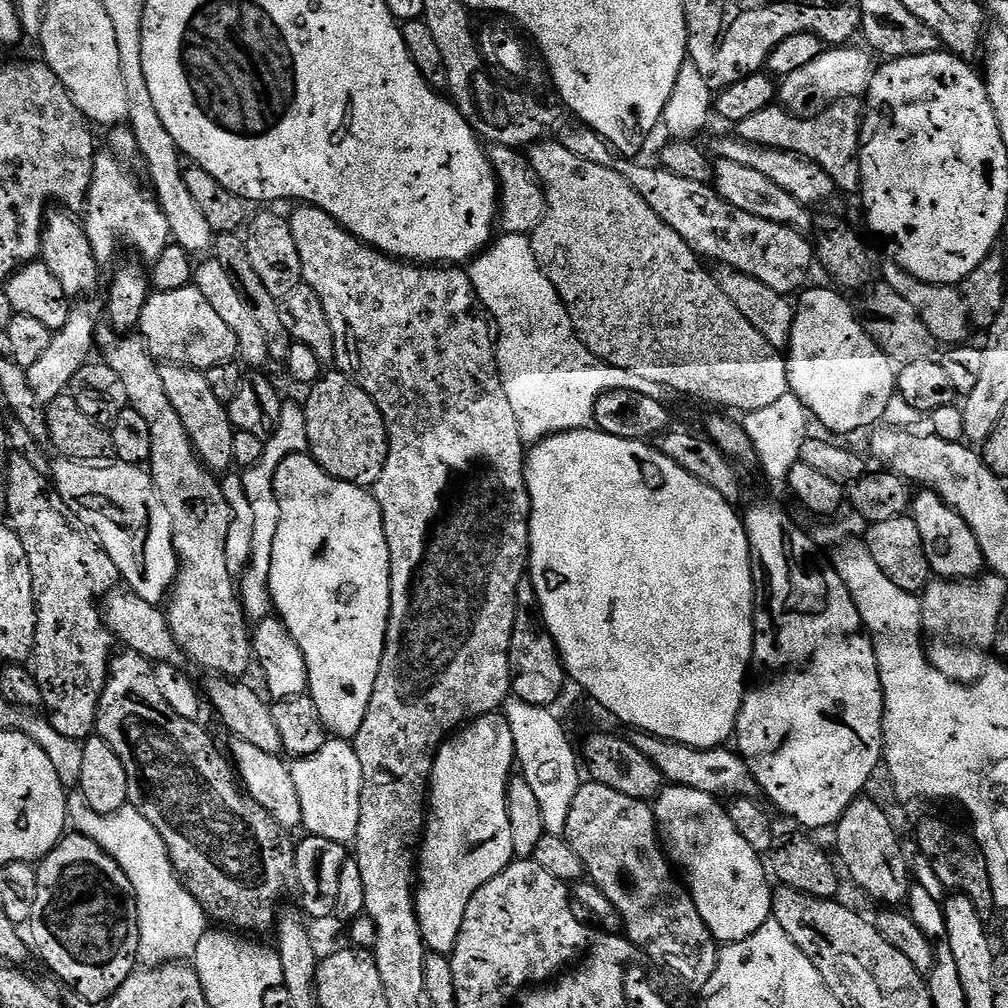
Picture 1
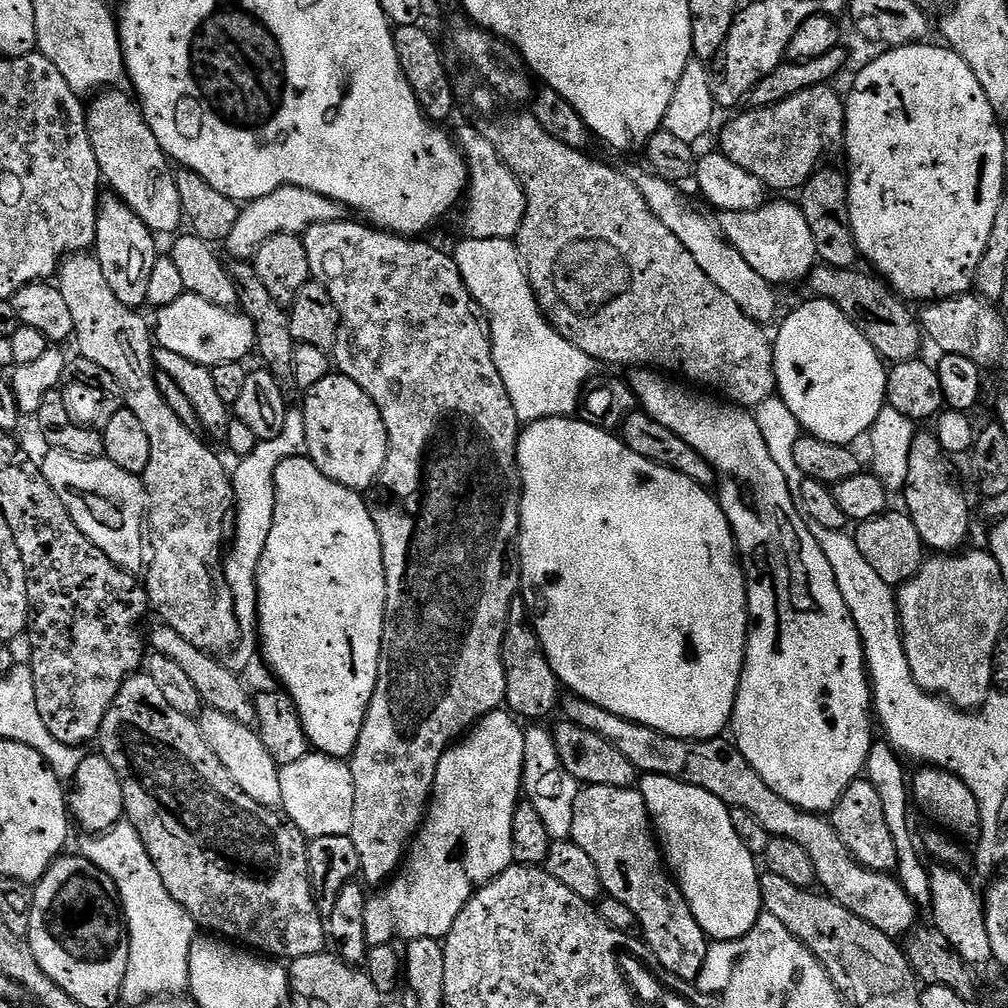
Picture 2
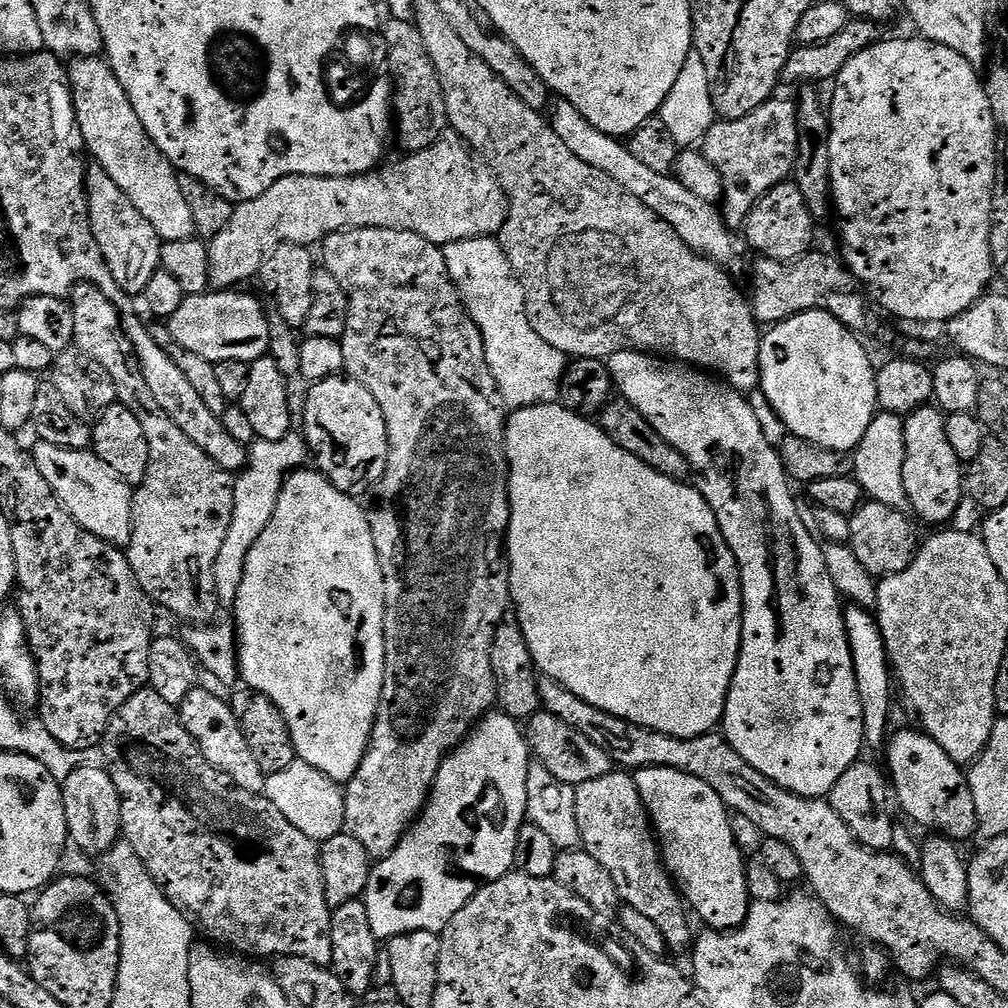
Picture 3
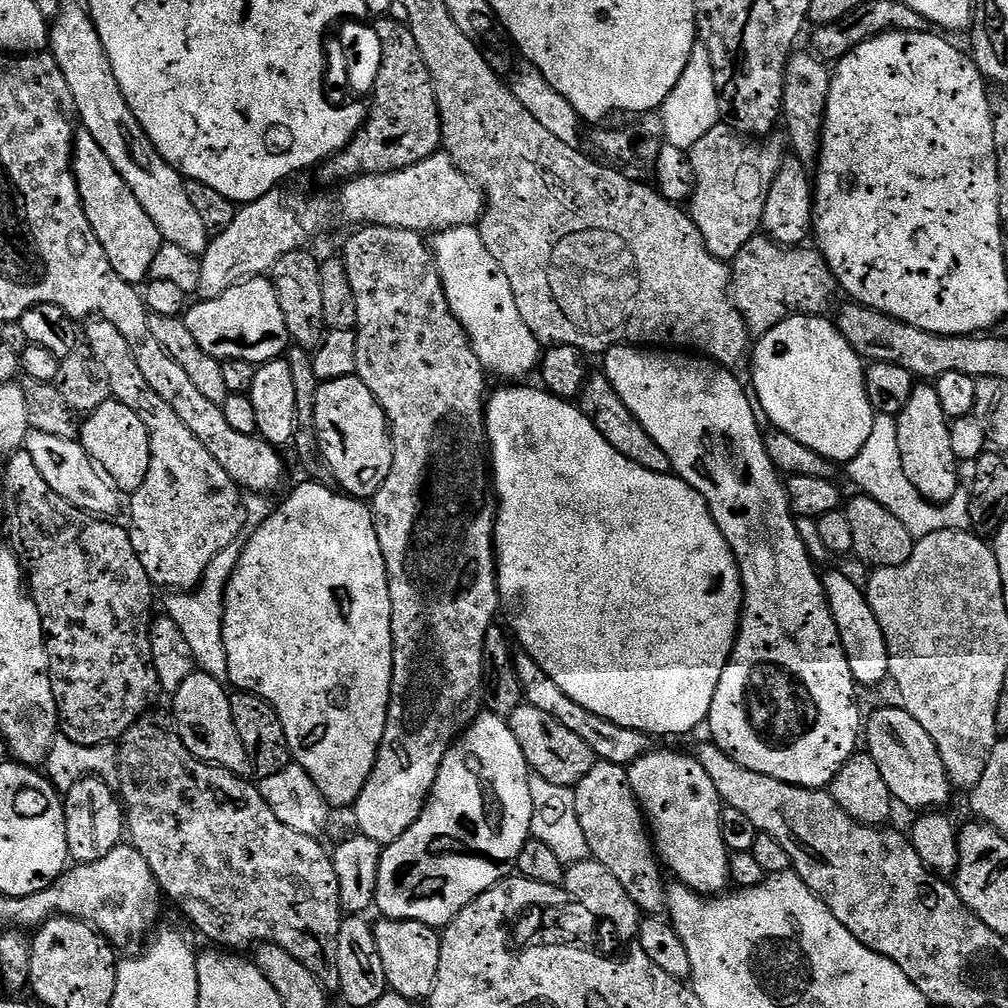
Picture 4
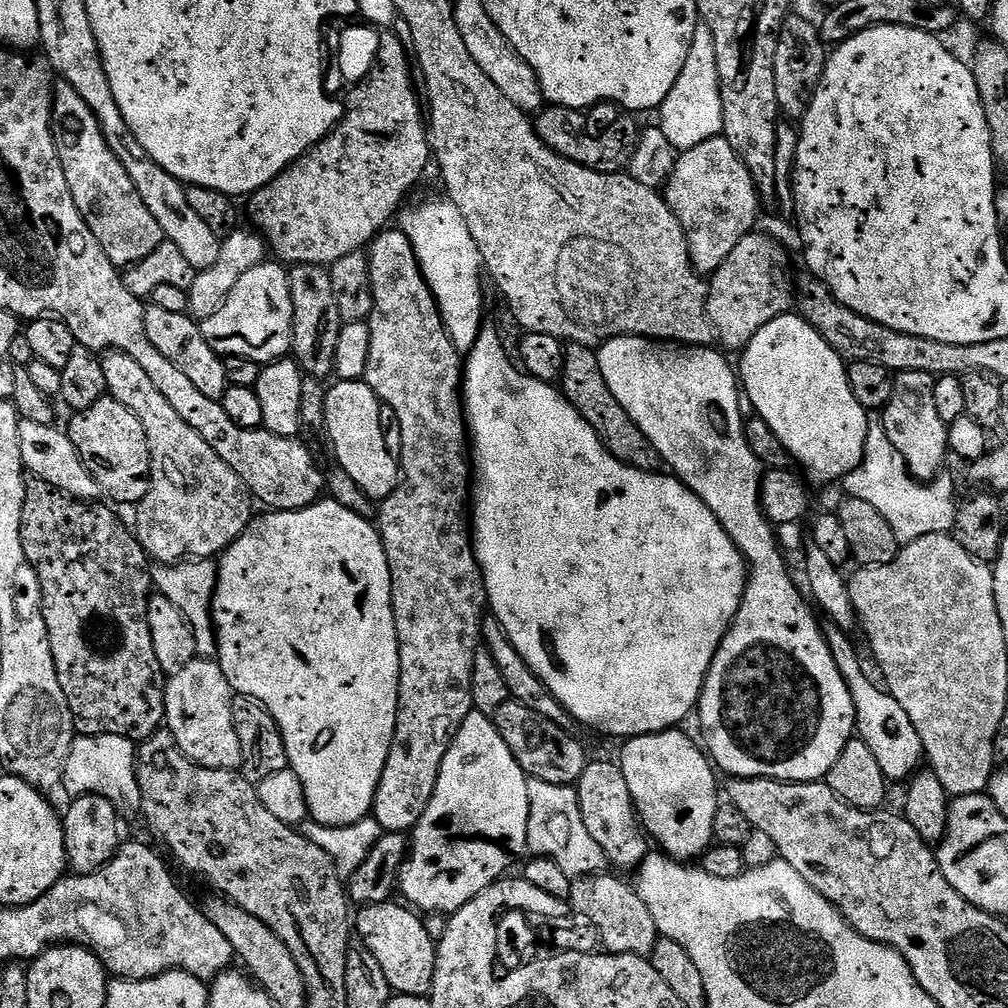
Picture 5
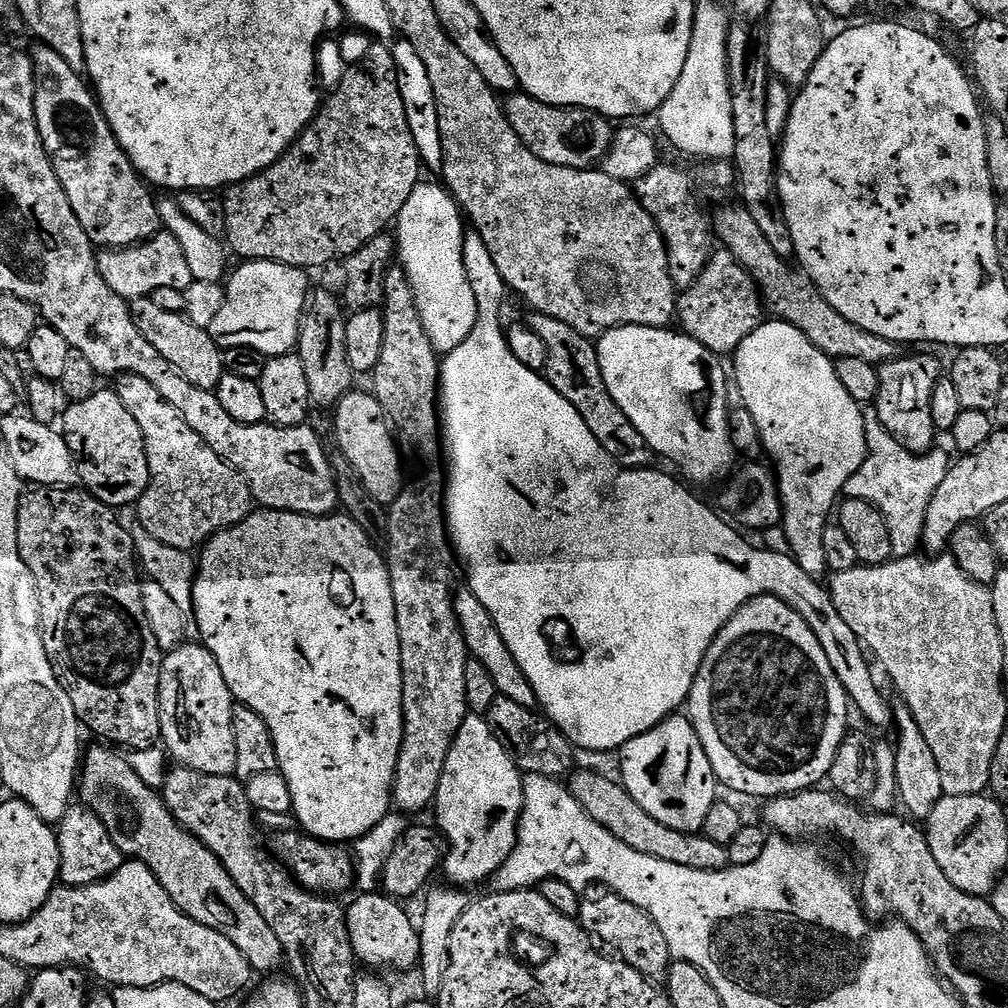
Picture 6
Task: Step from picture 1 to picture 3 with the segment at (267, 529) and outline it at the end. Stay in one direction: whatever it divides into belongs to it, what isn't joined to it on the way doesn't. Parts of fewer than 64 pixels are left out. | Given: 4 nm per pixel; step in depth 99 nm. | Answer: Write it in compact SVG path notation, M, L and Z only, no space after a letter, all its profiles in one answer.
M296 430L288 432L286 438L278 438L278 442L256 440L251 445L247 465L235 477L232 485L236 515L232 517L230 530L226 530L226 542L222 542L222 550L218 550L218 558L214 562L214 586L221 609L235 609L238 586L242 586L242 574L246 570L246 554L250 554L250 549L254 547L254 542L258 542L262 530L266 530L270 518L274 518L284 479L289 472L303 469L304 459L307 461L309 456L304 437Z

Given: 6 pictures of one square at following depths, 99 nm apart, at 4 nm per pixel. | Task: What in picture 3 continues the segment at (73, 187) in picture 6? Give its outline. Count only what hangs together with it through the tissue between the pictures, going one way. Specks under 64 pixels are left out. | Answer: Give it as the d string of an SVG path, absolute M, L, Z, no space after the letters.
M95 162L87 165L84 173L84 189L88 191L88 217L94 234L94 242L98 242L98 250L102 250L102 258L106 258L106 266L110 266L110 274L114 274L114 282L129 296L139 297L145 290L150 278L160 270L159 234L142 218L134 202L122 194L122 189Z

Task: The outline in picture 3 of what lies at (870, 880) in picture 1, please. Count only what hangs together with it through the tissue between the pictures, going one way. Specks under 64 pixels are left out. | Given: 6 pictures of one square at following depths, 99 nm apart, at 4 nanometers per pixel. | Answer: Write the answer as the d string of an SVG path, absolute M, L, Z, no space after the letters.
M867 758L857 760L850 766L850 770L842 774L842 778L838 778L838 782L834 782L826 799L838 814L838 818L846 822L846 826L859 844L874 852L887 852L892 848L894 821L892 821L893 805L890 803L890 780L881 765L879 768L878 765L871 764Z

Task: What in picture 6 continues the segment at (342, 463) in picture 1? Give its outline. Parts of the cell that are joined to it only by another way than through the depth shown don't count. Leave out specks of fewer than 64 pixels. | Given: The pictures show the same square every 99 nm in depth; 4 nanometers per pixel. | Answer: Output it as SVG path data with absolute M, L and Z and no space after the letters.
M371 391L347 392L337 402L334 409L334 432L336 428L335 443L342 450L344 457L354 466L362 486L370 490L370 494L379 504L391 506L402 494L406 483L406 468L402 463L402 453L394 435L394 429L382 406L376 401Z

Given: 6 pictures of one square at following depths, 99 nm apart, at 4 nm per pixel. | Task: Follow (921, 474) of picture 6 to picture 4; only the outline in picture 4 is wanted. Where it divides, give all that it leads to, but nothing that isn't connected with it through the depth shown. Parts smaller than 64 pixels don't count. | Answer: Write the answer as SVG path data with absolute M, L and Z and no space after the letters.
M876 415L874 427L869 438L862 446L862 450L849 461L846 471L863 495L868 495L876 502L885 506L886 510L894 514L910 532L914 540L928 537L930 534L940 533L942 530L969 531L972 519L970 518L971 486L973 474L977 472L976 460L966 460L957 469L959 486L951 500L945 504L930 504L923 499L918 490L910 485L910 480L902 467L902 456L899 453L897 440L897 424L895 417L890 415Z

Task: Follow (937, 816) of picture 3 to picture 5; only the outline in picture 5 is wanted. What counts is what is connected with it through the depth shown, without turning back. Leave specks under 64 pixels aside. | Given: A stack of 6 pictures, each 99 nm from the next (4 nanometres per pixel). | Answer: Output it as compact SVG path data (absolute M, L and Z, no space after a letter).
M829 623L824 628L824 636L830 646L830 654L834 654L834 662L850 690L850 698L854 702L856 711L856 732L866 746L870 746L874 759L877 760L878 766L882 766L882 774L889 782L907 781L916 775L925 759L922 738L918 738L918 730L914 730L914 722L898 706L898 702L887 690L879 683L868 680L864 673L864 664L860 661L860 652L852 642L852 636L843 632L838 625Z

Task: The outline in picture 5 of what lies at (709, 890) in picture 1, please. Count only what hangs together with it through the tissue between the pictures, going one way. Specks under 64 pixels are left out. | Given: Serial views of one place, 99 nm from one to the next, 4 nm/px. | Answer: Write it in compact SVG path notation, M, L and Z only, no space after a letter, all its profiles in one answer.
M684 730L651 732L625 739L618 763L622 774L626 774L626 786L630 786L645 833L655 843L657 840L672 859L692 862L695 856L703 857L714 844L717 773L705 749L680 731Z

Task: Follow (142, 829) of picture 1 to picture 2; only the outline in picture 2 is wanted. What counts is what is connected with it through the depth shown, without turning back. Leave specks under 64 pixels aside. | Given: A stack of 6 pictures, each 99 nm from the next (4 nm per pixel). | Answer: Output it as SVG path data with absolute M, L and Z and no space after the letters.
M121 822L108 832L88 834L78 848L98 870L110 874L124 908L124 923L128 926L130 962L126 966L123 1003L144 1004L157 998L176 998L188 988L188 963L191 942L198 935L196 924L188 911L174 898L162 883L162 874L150 858L138 830L133 824Z

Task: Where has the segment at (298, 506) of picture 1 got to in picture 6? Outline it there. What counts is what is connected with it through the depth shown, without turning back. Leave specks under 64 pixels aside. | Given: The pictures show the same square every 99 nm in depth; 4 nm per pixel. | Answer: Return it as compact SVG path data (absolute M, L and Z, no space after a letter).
M254 510L242 522L217 532L203 545L199 553L201 556L198 556L196 581L192 591L192 616L195 631L196 628L200 631L199 643L208 648L210 654L214 654L214 662L218 662L222 678L226 678L226 686L233 701L250 706L250 710L254 710L254 714L258 714L258 718L270 726L274 748L278 750L278 771L286 778L286 786L290 786L291 815L307 835L325 842L355 842L359 836L374 830L382 818L389 816L393 807L392 783L404 737L402 654L388 562L385 553L381 549L379 552L372 544L375 544L373 537L368 536L359 522L347 514L303 516L297 512Z

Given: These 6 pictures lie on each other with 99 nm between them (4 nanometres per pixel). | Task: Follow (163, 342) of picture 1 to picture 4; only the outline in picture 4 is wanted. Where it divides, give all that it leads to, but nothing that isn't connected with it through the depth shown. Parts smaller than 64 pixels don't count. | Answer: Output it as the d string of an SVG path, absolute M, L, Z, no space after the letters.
M256 276L226 290L218 298L200 300L183 313L182 319L190 326L198 346L215 360L245 360L257 366L268 360L279 360L290 347L286 330L286 314L278 306L278 294L271 279Z

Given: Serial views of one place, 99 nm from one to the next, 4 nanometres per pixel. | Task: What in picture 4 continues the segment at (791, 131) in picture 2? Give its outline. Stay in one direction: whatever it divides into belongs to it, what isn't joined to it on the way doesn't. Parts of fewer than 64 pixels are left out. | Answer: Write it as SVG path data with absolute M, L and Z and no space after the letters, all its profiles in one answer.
M721 122L688 152L694 181L690 215L706 242L706 250L710 250L714 258L731 262L738 250L761 231L766 198L786 155L785 145L772 139L761 143L759 139L740 135Z

